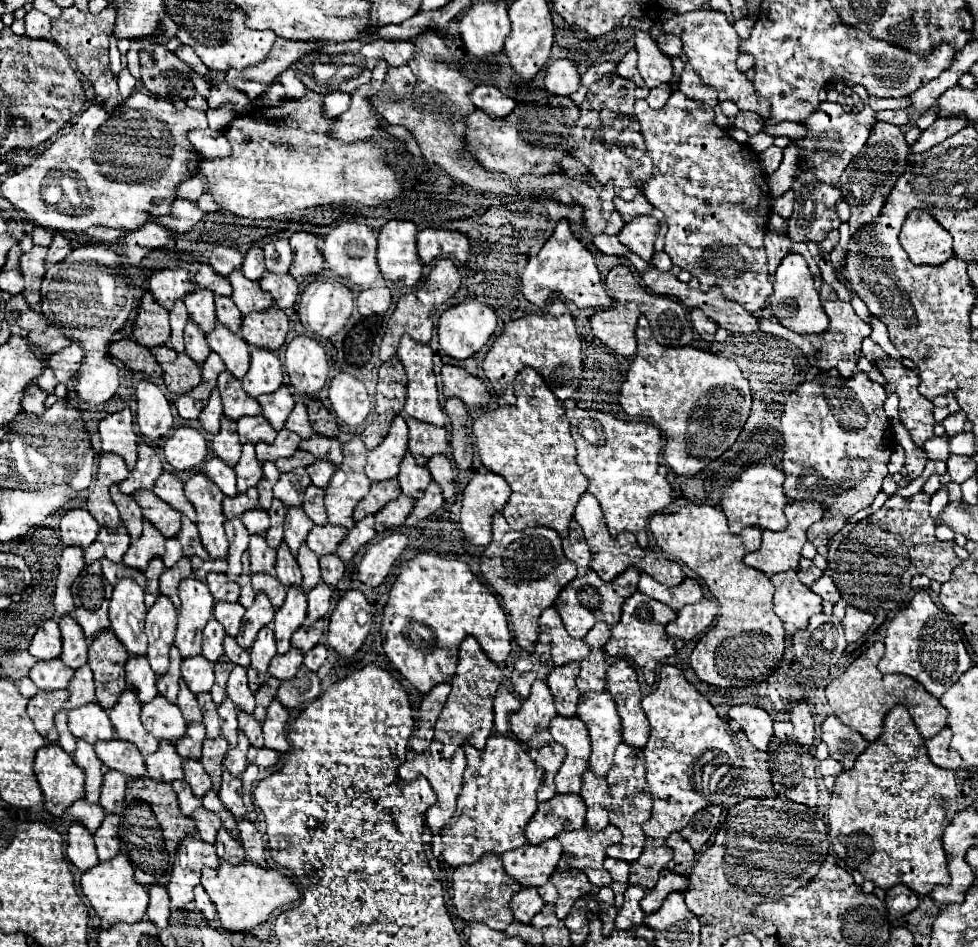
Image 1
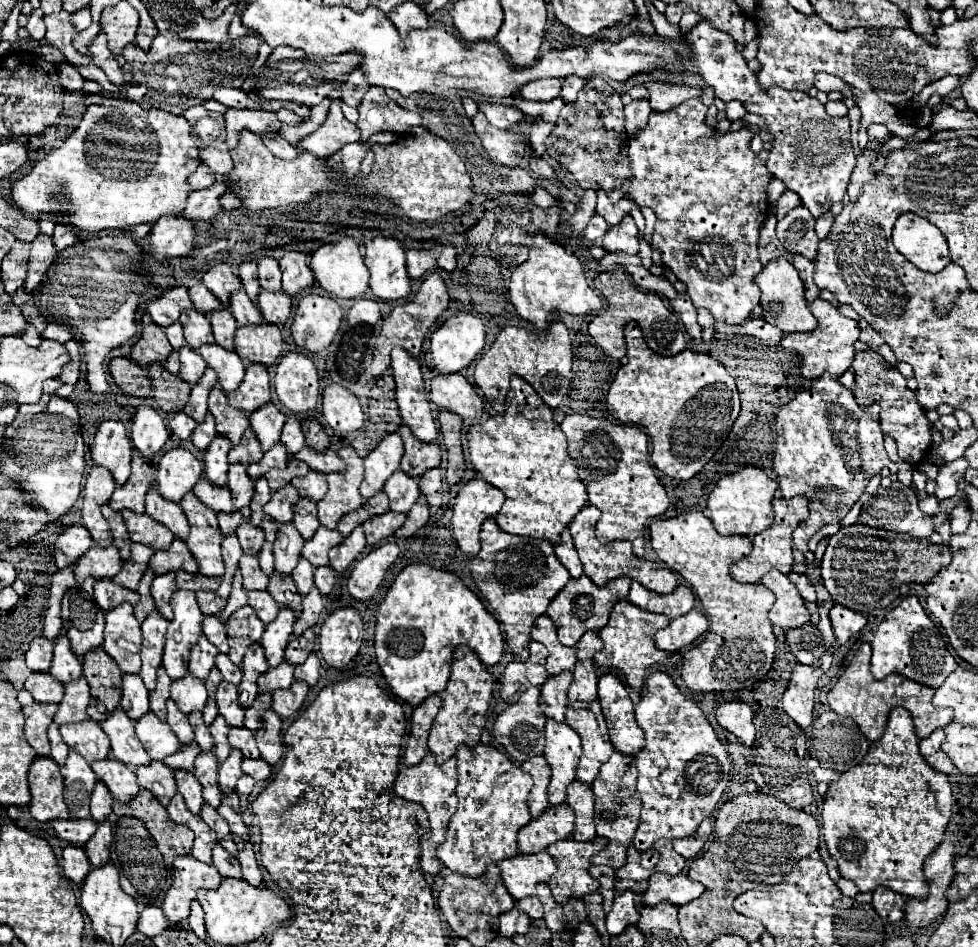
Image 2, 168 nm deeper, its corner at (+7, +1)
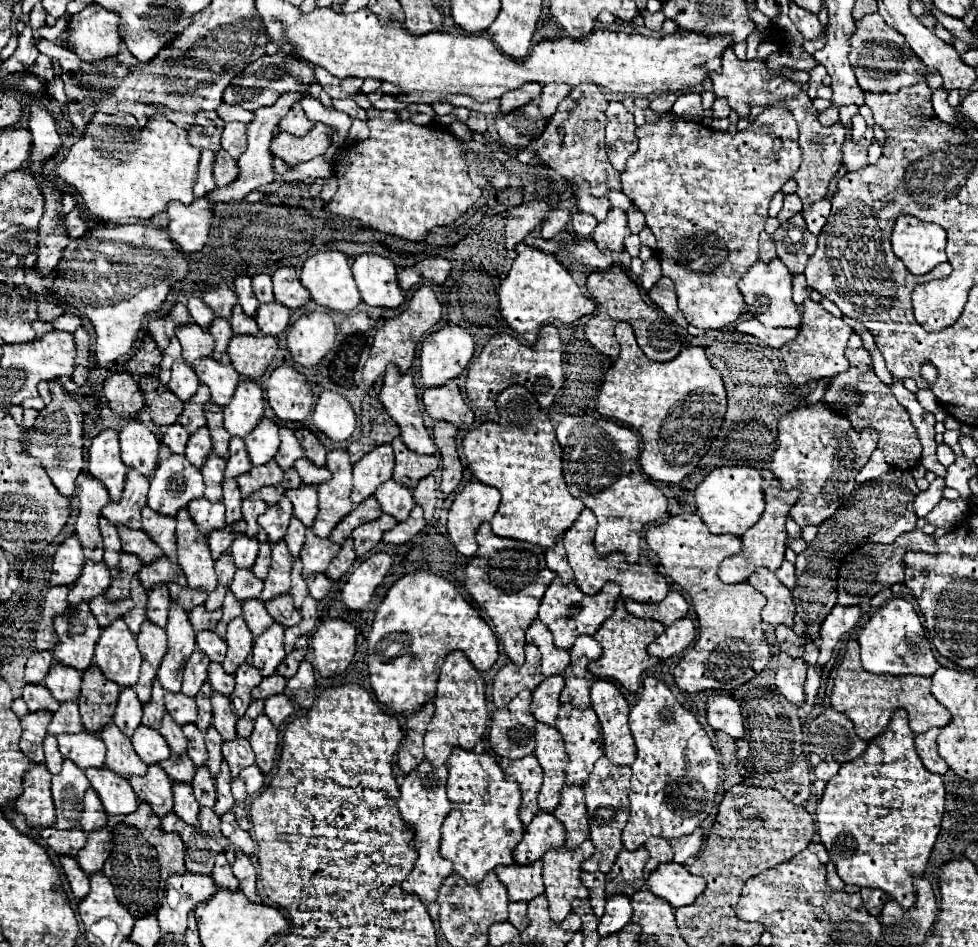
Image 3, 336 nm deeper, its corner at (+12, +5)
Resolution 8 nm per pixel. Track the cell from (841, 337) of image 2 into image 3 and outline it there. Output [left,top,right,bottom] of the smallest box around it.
[779,300,853,384]

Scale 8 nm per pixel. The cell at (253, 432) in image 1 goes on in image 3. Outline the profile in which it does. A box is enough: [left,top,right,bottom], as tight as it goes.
[225,438,253,478]

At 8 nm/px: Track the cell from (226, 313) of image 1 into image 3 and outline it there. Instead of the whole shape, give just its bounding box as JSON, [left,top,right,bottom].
[209,318,233,362]

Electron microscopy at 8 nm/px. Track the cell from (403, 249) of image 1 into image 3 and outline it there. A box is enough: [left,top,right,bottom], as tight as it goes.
[353,252,405,308]

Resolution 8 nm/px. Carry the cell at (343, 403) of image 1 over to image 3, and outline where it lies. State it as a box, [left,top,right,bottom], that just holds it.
[313,390,357,442]

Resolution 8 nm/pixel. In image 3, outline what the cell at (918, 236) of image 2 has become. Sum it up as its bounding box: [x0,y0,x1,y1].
[891,216,947,274]

